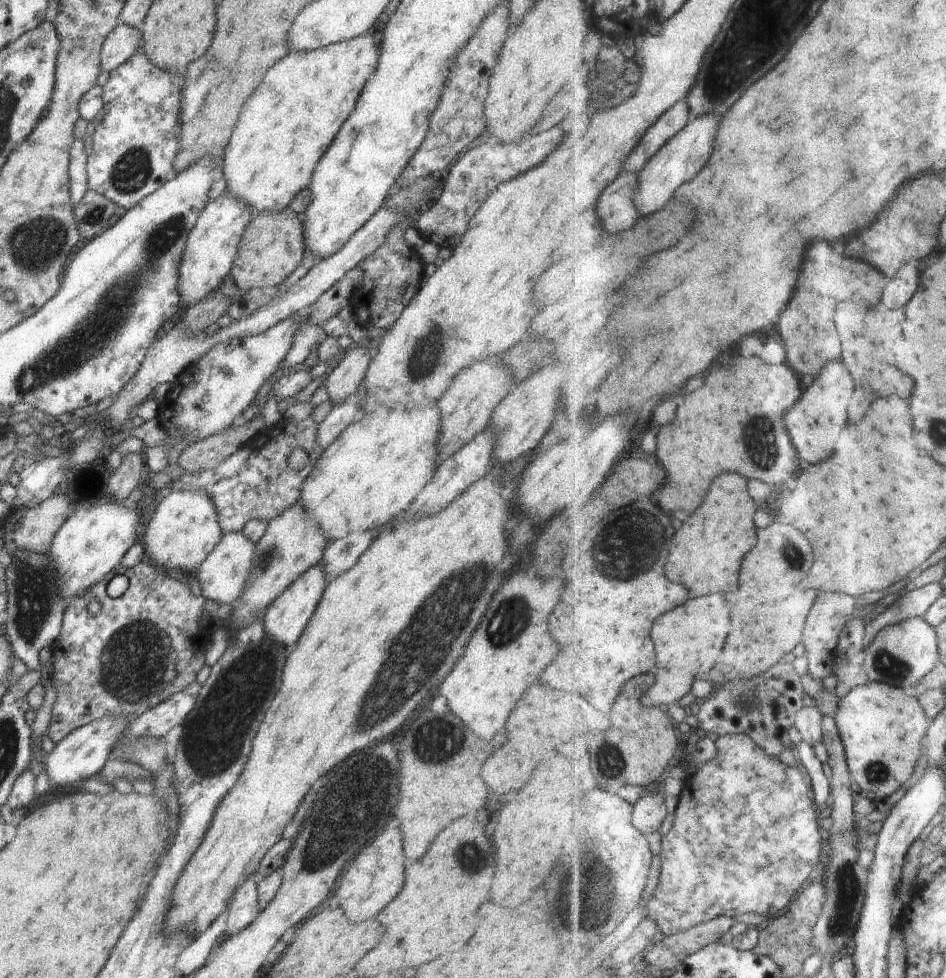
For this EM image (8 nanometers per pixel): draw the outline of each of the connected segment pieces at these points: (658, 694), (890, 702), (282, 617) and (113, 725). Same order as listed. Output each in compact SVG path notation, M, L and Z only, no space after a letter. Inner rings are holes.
M712 594L706 598L698 598L688 602L688 606L678 608L674 612L666 612L652 628L652 640L658 652L660 664L660 678L658 684L648 694L648 706L674 706L686 694L692 692L692 686L698 676L698 668L702 666L702 656L706 648L710 650L724 650L726 640L732 632L732 608L722 594ZM702 646L702 648L700 648Z
M870 680L866 686L856 686L841 700L836 720L848 750L852 776L862 786L862 794L876 802L912 784L918 760L924 752L922 740L930 728L919 698L908 696L898 686Z
M319 564L301 574L278 598L275 598L267 606L263 614L265 636L281 647L291 649L304 632L310 618L312 618L327 582L328 578L324 576Z
M121 714L104 717L73 730L68 736L59 740L50 753L45 753L43 761L51 790L58 790L58 788L72 786L72 784L76 786L90 776L98 775L104 768L104 764L108 762L108 758L111 758L119 734L123 733L131 720L132 718L122 717Z

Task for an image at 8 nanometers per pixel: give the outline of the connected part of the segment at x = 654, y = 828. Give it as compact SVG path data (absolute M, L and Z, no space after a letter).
M662 792L658 794L650 794L644 796L638 804L636 804L636 814L634 814L634 822L636 826L640 826L640 830L644 830L644 834L656 834L664 820L668 816L668 808L666 808L666 798Z

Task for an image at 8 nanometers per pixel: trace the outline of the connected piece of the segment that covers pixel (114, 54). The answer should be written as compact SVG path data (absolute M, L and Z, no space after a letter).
M118 24L104 39L100 53L101 70L112 72L124 64L142 44L141 31L128 25Z

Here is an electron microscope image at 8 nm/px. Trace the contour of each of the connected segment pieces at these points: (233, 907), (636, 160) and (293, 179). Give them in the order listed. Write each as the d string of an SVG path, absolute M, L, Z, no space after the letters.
M257 875L247 877L242 886L239 886L232 895L228 906L228 918L225 934L229 937L242 932L250 926L261 911L258 904Z
M684 97L667 110L649 130L647 136L627 160L625 170L640 174L660 149L691 123L691 117L689 98Z
M366 33L317 49L290 52L276 62L276 66L264 76L260 90L256 90L258 96L254 94L244 103L225 146L222 170L227 188L224 193L246 203L254 214L284 212L301 190L309 188L318 161L332 144L343 122L352 114L360 92L376 70L378 46L379 42L374 44L374 36Z

